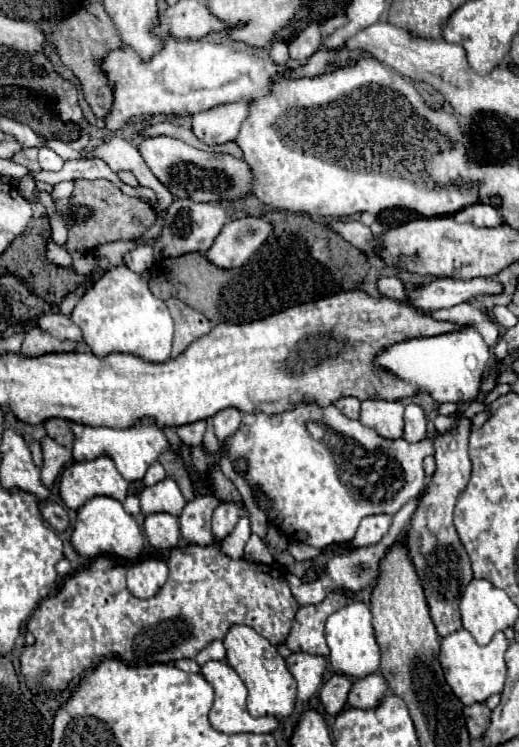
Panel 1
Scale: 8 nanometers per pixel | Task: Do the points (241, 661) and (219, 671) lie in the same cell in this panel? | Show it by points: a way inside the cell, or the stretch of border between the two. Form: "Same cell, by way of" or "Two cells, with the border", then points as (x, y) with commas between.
Two cells, with the border (226, 661), (245, 683), (246, 691), (248, 691), (246, 699), (247, 712), (254, 717), (274, 716), (281, 721)

